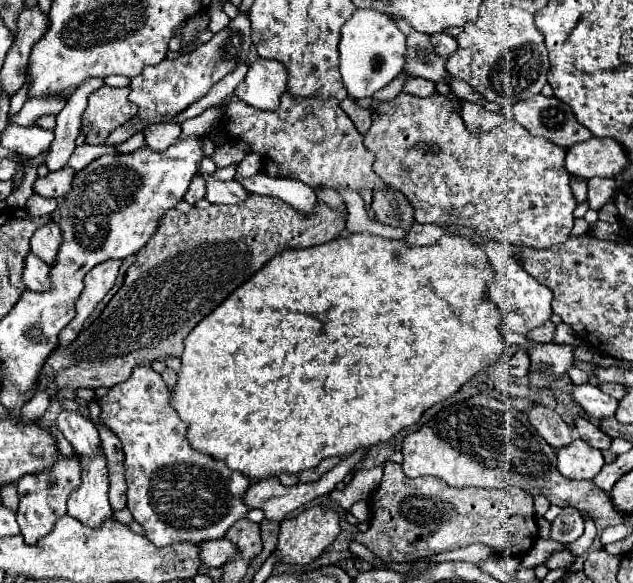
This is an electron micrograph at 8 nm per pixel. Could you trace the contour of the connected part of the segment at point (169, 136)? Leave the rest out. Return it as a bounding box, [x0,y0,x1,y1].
[144,124,180,152]

